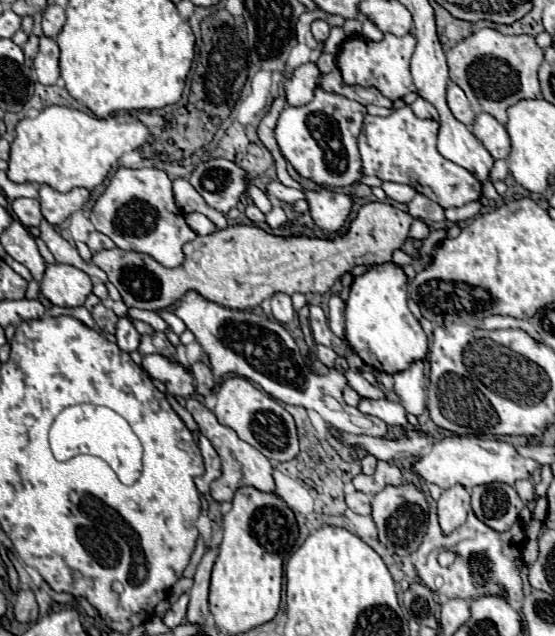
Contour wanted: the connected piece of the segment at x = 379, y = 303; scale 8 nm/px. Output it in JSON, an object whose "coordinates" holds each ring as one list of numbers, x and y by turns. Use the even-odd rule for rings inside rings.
{"coordinates":[[381,263,369,267,363,275,355,277,351,283,351,293,345,303,345,337,351,343,353,351,369,365,380,372,395,374,405,370,413,361,425,359,427,355,427,335,423,333,419,321,411,315,407,307,407,275,395,263]]}

